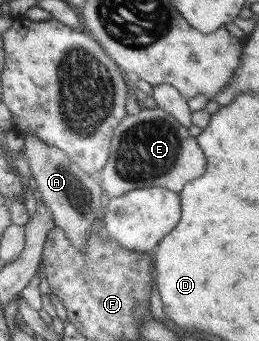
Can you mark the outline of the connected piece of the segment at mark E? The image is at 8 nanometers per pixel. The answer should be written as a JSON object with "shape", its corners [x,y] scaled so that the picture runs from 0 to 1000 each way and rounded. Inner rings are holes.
{"shape":[[[544,314],[541,331],[479,340],[432,393],[425,460],[375,516],[417,578],[444,581],[533,551],[637,548],[691,569],[714,537],[795,501],[795,463],[761,408],[649,328]]]}

